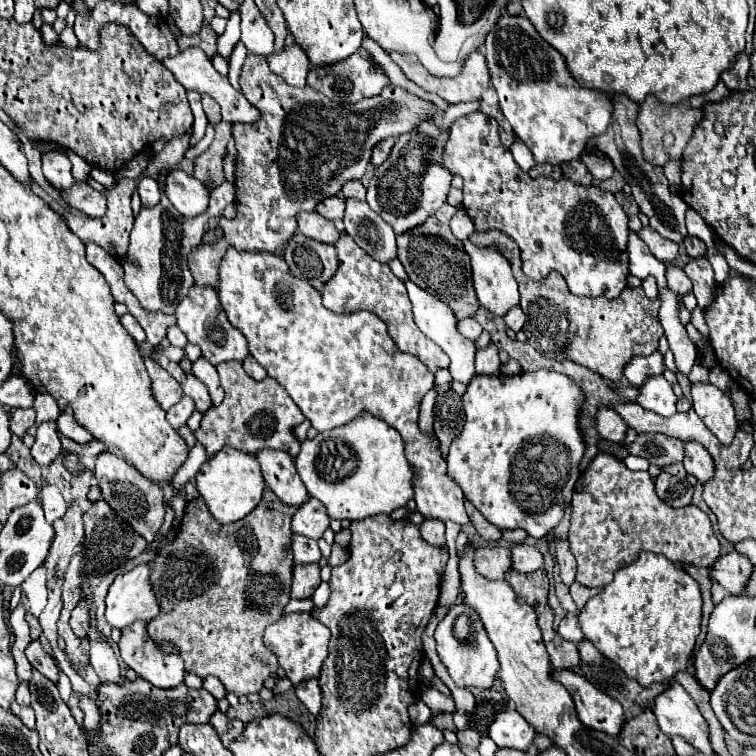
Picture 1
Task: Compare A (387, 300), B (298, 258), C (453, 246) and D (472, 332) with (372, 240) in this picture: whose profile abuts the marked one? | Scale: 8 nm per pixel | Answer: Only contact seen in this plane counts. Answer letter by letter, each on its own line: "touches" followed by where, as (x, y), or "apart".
A: touches (364, 249)
B: apart
C: touches (396, 246)
D: apart

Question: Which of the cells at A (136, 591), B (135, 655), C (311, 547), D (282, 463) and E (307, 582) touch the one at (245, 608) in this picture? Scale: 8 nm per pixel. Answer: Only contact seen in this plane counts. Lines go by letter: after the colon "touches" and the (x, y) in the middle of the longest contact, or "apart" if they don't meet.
A: touches (154, 594)
B: touches (150, 637)
C: touches (291, 549)
D: touches (279, 498)
E: touches (291, 581)

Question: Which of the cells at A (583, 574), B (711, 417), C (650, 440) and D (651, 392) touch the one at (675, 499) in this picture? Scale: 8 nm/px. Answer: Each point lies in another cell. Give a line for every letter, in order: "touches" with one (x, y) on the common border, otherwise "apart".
A: touches (666, 501)
B: apart
C: touches (672, 464)
D: apart

